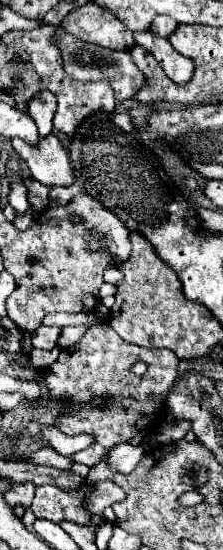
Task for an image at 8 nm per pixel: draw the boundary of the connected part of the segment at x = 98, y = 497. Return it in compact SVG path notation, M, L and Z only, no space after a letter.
M113 481L99 483L97 489L91 491L91 493L61 491L57 487L53 487L53 485L41 485L35 491L35 499L33 499L31 509L33 509L35 517L43 517L43 519L49 519L49 521L55 521L55 523L61 523L63 519L69 519L69 521L75 521L79 525L87 525L87 527L97 531L97 527L105 521L103 519L103 509L111 507L117 501L123 501L125 497L127 497L127 493L117 483L113 483Z

